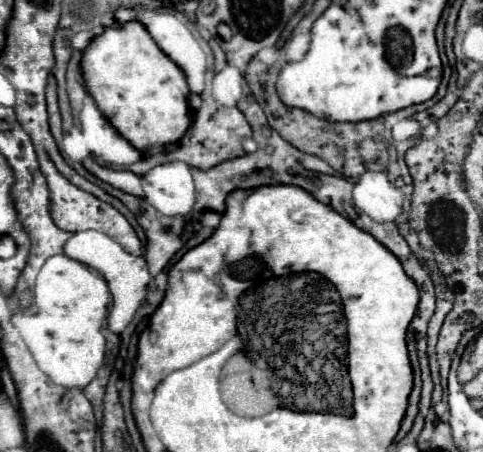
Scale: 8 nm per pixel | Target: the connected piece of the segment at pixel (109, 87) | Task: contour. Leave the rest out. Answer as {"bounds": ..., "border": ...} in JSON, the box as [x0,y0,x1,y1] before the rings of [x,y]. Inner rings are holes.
{"bounds":[81,21,191,151],"border":[[[127,21],[123,25],[107,27],[101,35],[95,35],[89,45],[83,49],[81,71],[85,79],[85,87],[101,113],[113,123],[113,127],[139,151],[147,147],[165,147],[177,143],[185,135],[191,125],[189,115],[189,87],[183,71],[157,47],[147,29],[137,21]]]}

